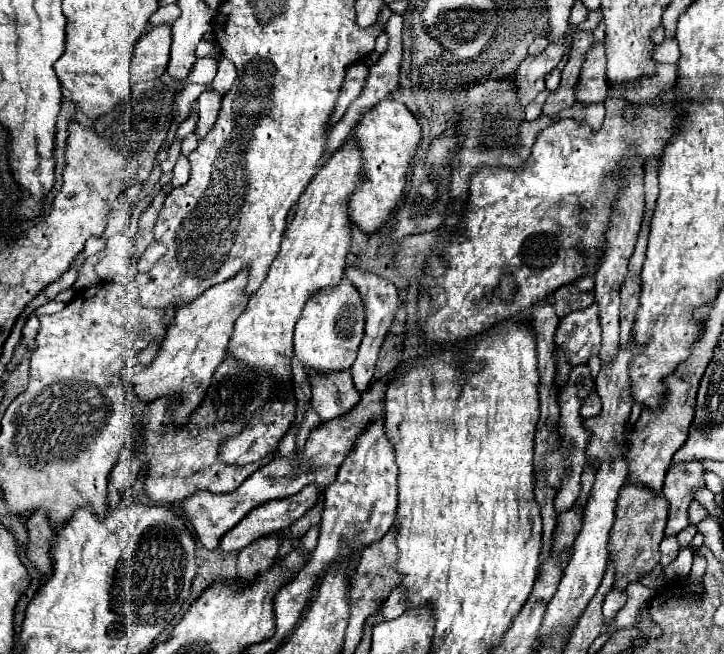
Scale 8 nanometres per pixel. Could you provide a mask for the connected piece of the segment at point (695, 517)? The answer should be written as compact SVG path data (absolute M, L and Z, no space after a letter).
M693 500L691 502L691 506L689 506L689 524L693 524L693 526L697 526L701 520L705 520L707 518L707 514L705 514L705 508L703 506L699 506L699 502L697 500Z

